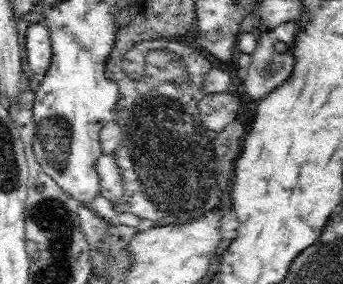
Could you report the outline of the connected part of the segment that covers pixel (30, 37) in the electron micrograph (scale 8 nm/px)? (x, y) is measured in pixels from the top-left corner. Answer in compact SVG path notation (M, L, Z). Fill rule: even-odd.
M44 22L30 25L23 39L25 59L36 74L46 74L51 65L52 47L49 30Z

